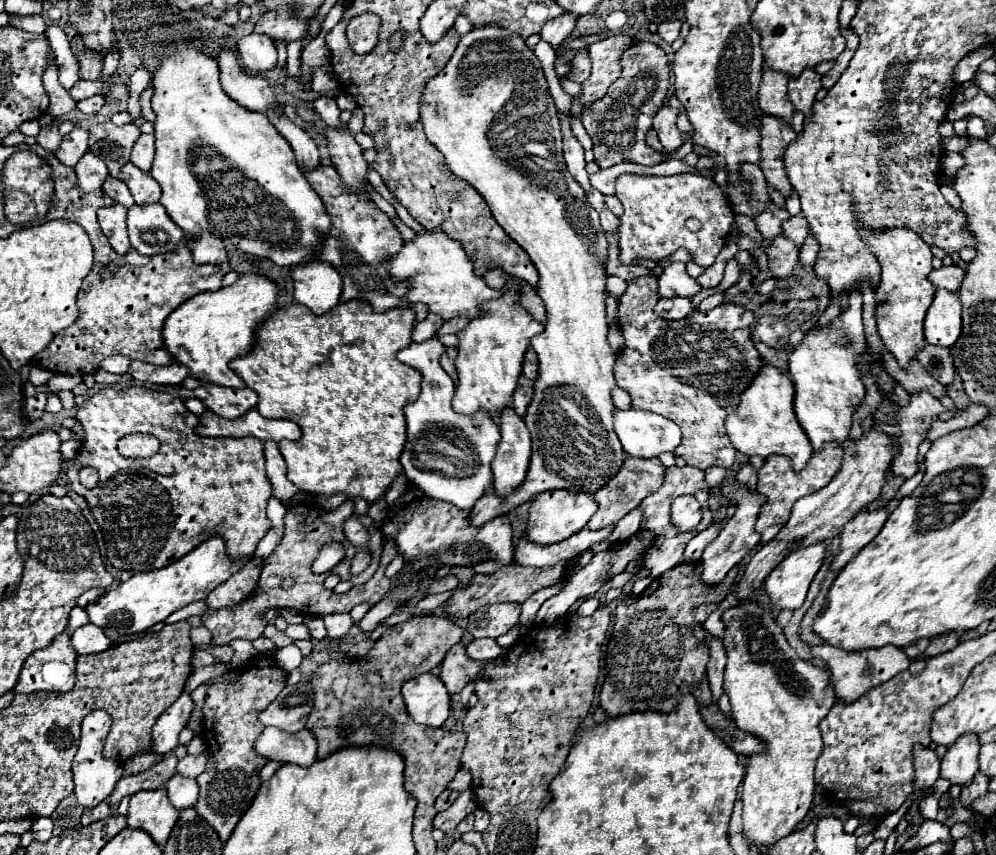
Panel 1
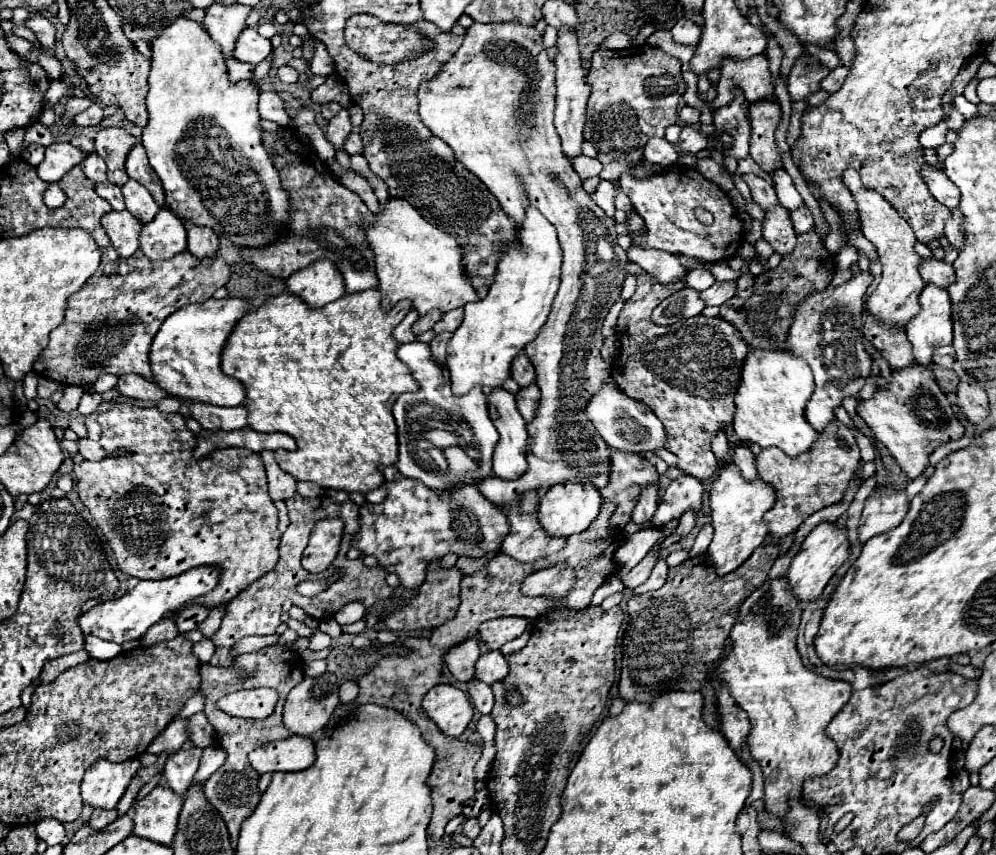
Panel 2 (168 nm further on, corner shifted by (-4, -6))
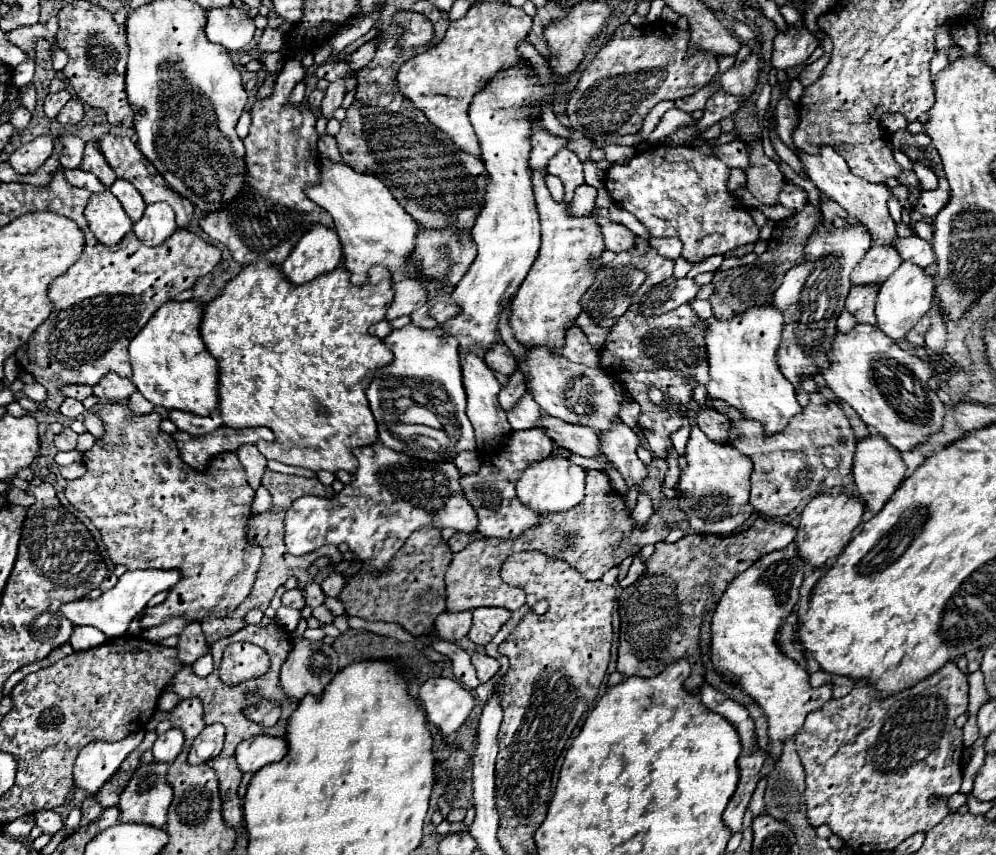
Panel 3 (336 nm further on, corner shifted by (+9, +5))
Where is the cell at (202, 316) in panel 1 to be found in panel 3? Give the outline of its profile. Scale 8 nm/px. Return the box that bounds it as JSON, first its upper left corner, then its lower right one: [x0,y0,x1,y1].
[130,300,220,416]

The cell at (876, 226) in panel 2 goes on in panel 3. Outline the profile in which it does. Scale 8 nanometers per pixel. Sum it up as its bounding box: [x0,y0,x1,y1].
[798,146,902,286]

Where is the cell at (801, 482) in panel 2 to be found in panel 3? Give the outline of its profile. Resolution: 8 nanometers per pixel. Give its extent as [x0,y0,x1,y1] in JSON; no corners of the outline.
[730,394,856,518]

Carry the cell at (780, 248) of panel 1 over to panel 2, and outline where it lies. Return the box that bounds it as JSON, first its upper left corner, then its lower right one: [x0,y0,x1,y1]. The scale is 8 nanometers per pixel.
[763,203,797,255]

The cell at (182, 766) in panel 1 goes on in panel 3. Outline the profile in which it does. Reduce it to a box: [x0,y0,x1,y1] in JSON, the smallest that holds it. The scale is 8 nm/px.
[188,724,224,764]

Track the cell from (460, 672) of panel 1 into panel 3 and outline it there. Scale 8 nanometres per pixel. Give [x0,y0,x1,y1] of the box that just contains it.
[434,610,472,642]

